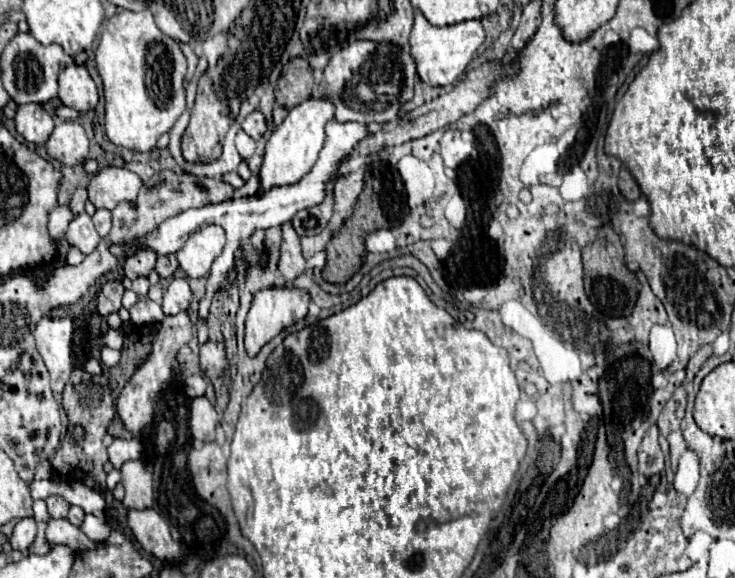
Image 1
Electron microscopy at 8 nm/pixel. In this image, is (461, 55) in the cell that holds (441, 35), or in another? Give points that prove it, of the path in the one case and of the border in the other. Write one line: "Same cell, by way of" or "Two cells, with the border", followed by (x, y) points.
Same cell, by way of (451, 59)

